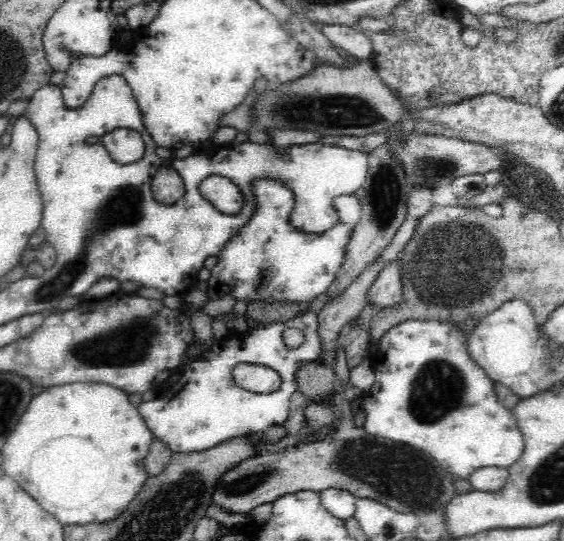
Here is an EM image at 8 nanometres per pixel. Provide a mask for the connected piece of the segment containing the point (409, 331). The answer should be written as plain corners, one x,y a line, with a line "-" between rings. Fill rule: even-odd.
468,317
466,320
414,320
408,319
395,324
395,327
391,327
387,333
381,336
378,340
378,348
375,354
371,357
372,369
375,373
374,385
364,392
361,397
363,405
362,411
365,411
365,423
363,429
369,433
369,435
375,435
379,439
385,438
395,442
407,443
410,447
425,451
431,457
437,459
437,463
455,473
457,477
468,479
468,476
476,470
483,467
503,467
509,468
512,463
515,463
521,455
523,455
524,440
521,430
518,428
516,417
512,414
512,410
507,410
503,405
503,402
497,395
495,395
494,381
486,374
479,364
474,362
469,352
469,335
471,331
475,330
478,326
479,319
477,317

